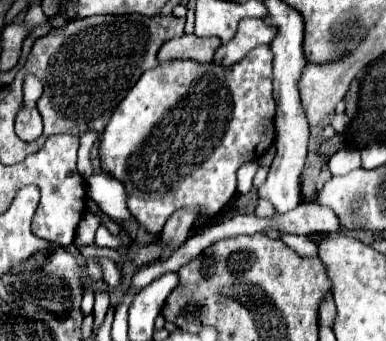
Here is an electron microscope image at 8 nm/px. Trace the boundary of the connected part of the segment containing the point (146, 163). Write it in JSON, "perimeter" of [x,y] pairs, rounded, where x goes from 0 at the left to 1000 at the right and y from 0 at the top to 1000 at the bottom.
{"perimeter":[[[674,132],[663,144],[653,144],[622,185],[606,191],[606,238],[601,238],[601,196],[585,202],[575,191],[518,191],[508,179],[435,179],[425,191],[409,191],[389,208],[378,208],[358,243],[332,267],[332,279],[316,290],[316,302],[306,308],[306,320],[295,326],[295,337],[285,343],[285,361],[275,367],[269,390],[259,396],[259,466],[264,466],[264,496],[275,507],[285,507],[290,519],[301,519],[306,531],[321,537],[326,560],[332,560],[332,613],[347,630],[347,642],[378,666],[383,683],[409,689],[430,654],[430,642],[472,607],[508,607],[518,613],[528,630],[554,636],[575,619],[575,607],[606,578],[611,566],[611,501],[627,478],[637,472],[668,472],[689,437],[710,419],[710,284],[705,284],[705,150],[694,132]]]}

